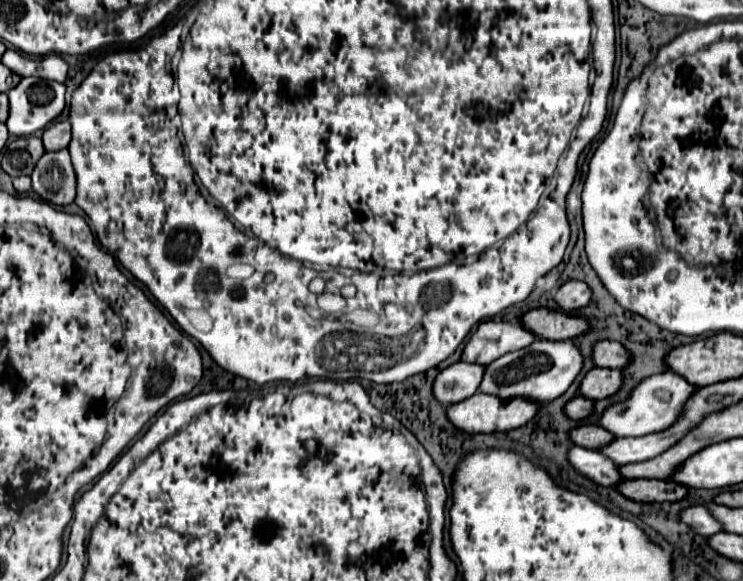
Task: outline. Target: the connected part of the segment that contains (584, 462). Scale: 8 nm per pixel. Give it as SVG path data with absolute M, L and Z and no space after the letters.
M573 447L569 451L569 461L577 471L581 471L583 475L587 475L591 481L595 481L599 485L613 487L623 481L619 465L615 461L611 461L607 455L603 455L601 451L597 453L593 449Z

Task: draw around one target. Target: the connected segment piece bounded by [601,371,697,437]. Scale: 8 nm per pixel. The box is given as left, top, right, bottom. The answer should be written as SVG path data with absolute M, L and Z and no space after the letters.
M673 371L647 377L645 381L639 383L639 387L635 387L629 401L613 405L603 413L601 427L609 429L611 433L617 433L617 437L641 437L641 435L665 431L679 419L679 415L685 409L685 403L693 397L695 391L697 385L691 385L689 381L685 381L685 377Z

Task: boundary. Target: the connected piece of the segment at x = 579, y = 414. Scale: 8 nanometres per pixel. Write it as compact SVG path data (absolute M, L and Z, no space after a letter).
M575 397L573 401L569 401L569 403L565 405L565 411L567 411L567 415L569 415L571 419L581 421L581 419L589 417L593 405L595 405L593 399L587 399L587 397Z

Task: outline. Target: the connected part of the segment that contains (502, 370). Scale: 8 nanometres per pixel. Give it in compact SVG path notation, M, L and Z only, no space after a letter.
M535 341L529 345L529 349L519 349L513 353L507 353L505 357L499 357L491 365L485 367L485 381L481 383L483 393L493 393L499 397L533 397L537 401L553 401L559 395L563 395L571 383L577 379L577 375L583 369L583 353L581 349L571 341Z

